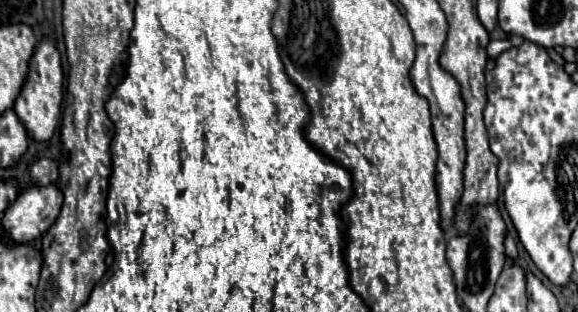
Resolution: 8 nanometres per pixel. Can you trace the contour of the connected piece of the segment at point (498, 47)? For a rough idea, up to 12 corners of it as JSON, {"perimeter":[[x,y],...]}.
{"perimeter":[[492,39],[486,45],[490,59],[510,49],[509,39]]}

